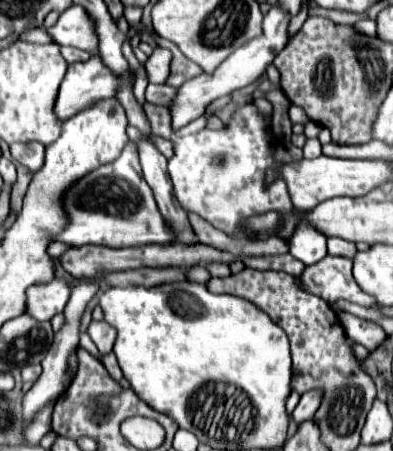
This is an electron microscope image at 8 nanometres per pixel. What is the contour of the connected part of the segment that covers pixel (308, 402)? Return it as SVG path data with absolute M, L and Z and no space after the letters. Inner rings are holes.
M309 391L309 393L301 395L299 405L297 405L295 411L291 413L293 421L295 421L297 425L301 425L303 421L313 419L313 415L315 415L315 411L317 411L317 407L319 407L319 401L321 401L321 395L317 395L317 391Z

